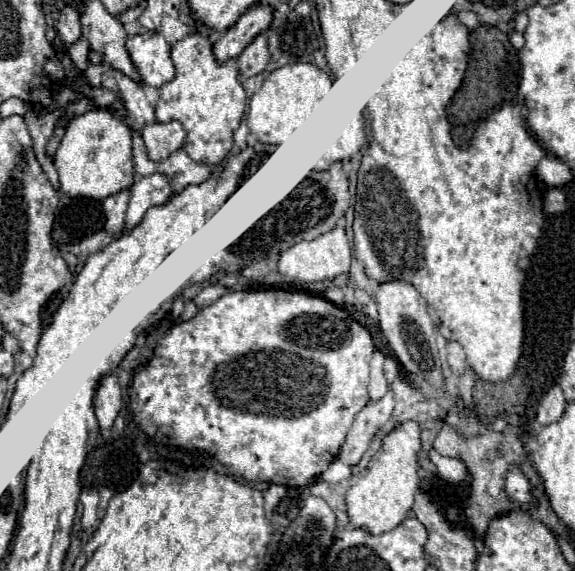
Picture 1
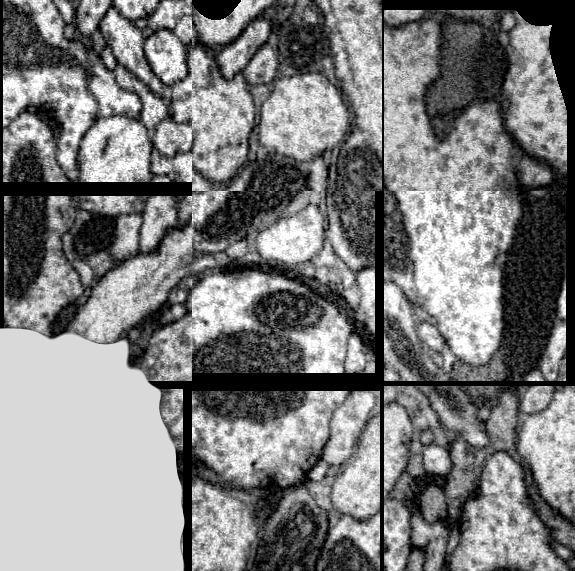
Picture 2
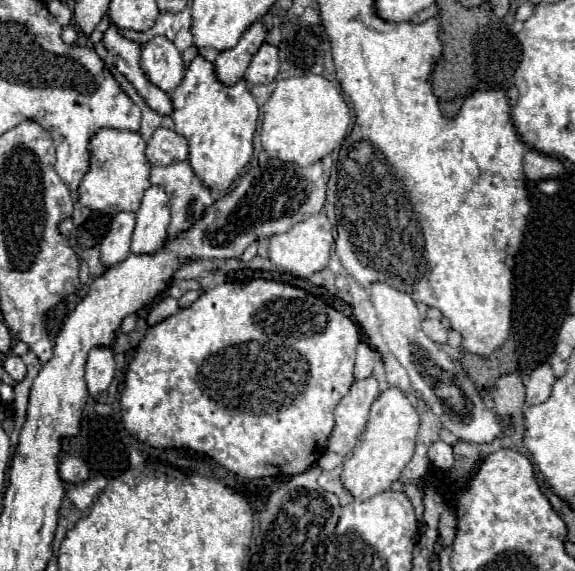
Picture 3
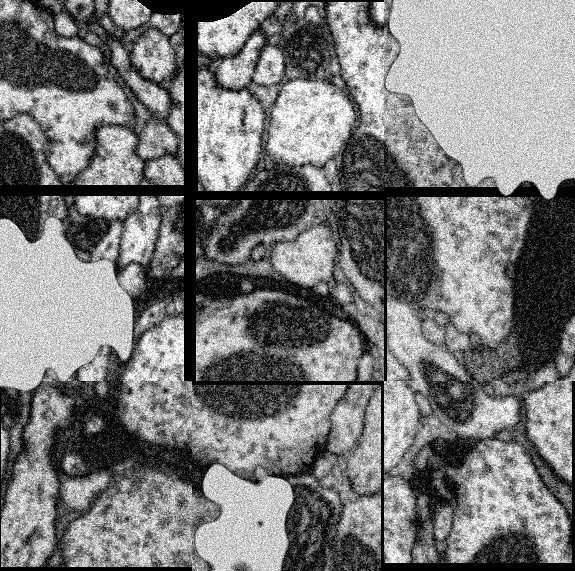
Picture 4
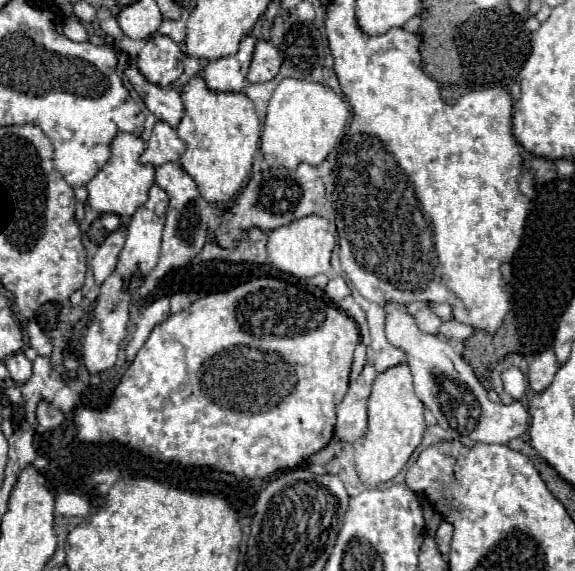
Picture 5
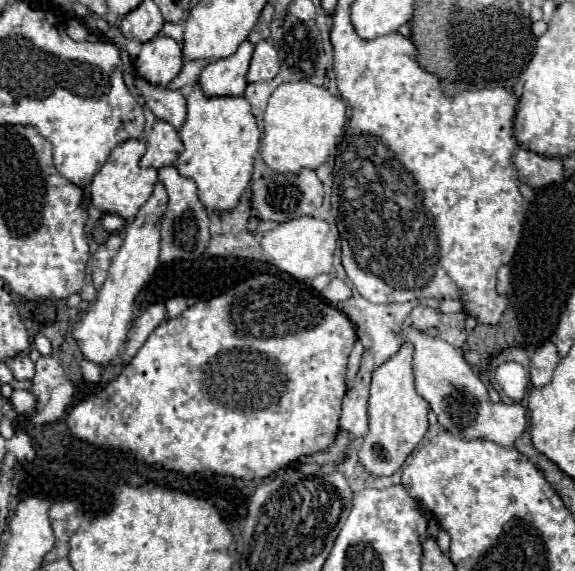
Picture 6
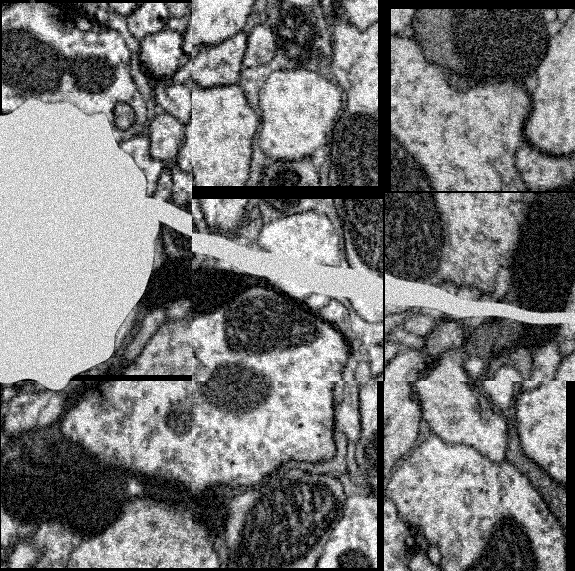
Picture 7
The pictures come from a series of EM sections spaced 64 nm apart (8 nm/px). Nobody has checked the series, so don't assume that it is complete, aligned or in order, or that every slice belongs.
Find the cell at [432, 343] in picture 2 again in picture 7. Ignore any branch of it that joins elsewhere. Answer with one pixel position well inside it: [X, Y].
[418, 324]

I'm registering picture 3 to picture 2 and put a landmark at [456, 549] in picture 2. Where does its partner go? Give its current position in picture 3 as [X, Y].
[457, 545]

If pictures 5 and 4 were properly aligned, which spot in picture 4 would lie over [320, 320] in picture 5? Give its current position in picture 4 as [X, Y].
[323, 330]

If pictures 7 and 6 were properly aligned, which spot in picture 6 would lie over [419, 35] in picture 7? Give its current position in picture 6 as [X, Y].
[410, 37]

